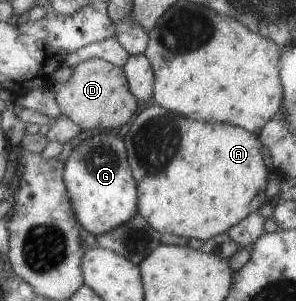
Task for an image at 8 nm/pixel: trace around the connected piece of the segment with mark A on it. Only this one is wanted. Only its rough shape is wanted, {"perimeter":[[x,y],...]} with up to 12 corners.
{"perimeter":[[158,103],[123,139],[138,215],[206,241],[270,200],[254,133]]}

